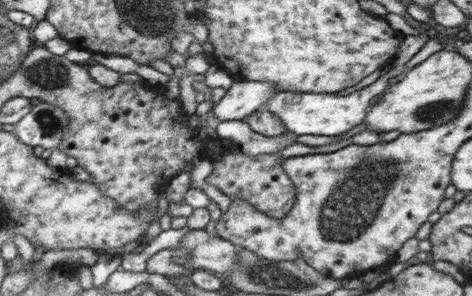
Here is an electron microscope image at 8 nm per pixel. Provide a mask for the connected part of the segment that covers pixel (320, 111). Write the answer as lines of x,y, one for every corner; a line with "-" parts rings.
378,75
368,82
366,87
359,91
353,91
349,95
337,97
333,92
301,93
281,91
277,92
267,101
262,109
271,112
284,125
285,131
294,136
337,136
361,123
369,111
369,101
373,95
378,97
387,86
387,76

